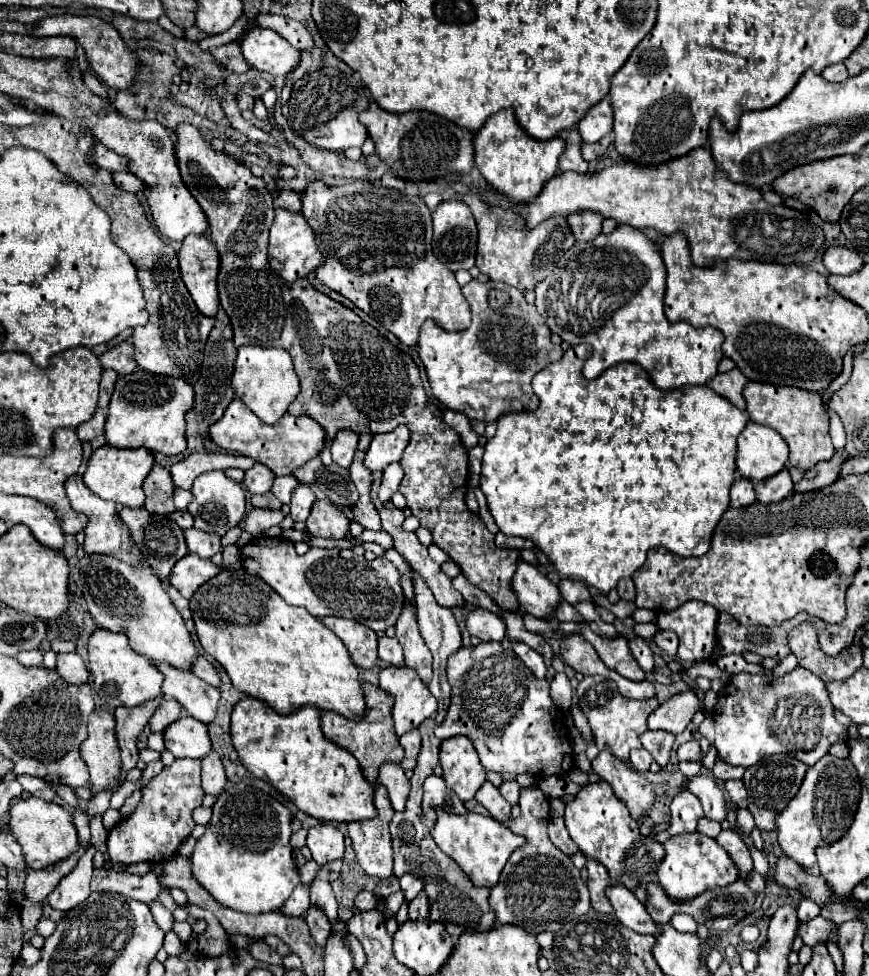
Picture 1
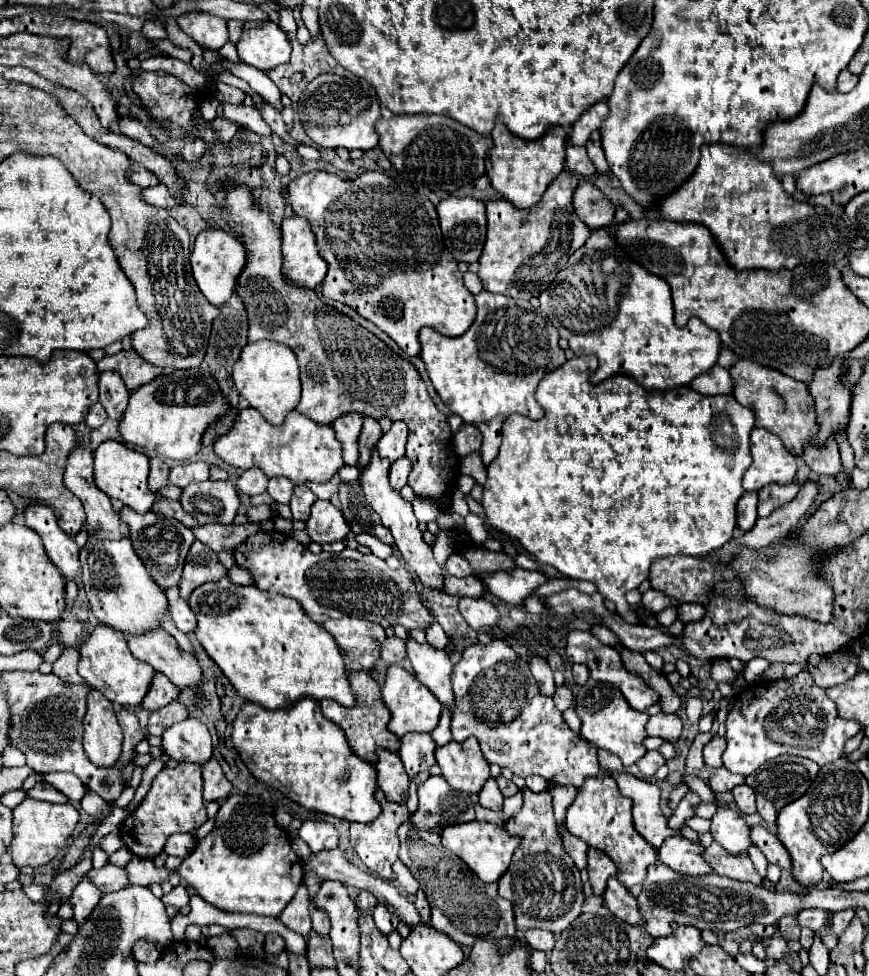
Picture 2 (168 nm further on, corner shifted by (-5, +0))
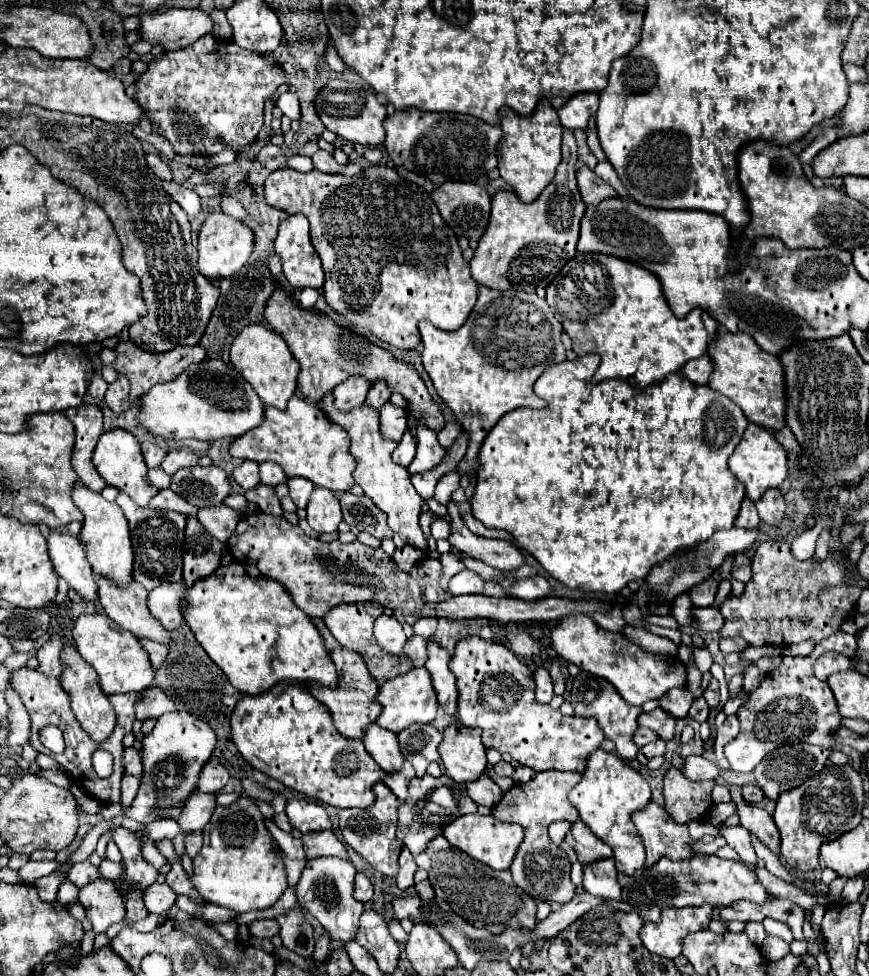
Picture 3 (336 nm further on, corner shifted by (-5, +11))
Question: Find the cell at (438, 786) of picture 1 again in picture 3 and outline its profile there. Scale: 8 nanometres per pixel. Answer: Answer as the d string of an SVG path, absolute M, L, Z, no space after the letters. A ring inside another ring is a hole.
M424 775L422 779L418 779L418 777L414 777L412 781L410 781L410 787L408 787L408 799L398 807L398 831L396 831L396 837L412 851L412 853L422 853L426 847L428 847L428 841L430 839L434 839L434 837L438 837L440 833L442 833L442 829L450 823L450 821L454 821L458 815L456 815L456 809L454 811L450 811L450 809L446 809L446 807L442 807L440 803L434 803L432 799L430 799L430 793L434 793L438 787L442 787L442 785L446 785L448 783L448 787L454 787L454 791L456 789L460 789L460 787L456 787L454 783L450 783L448 779L444 779L444 777L440 777L440 779L434 779L434 777L430 777L430 775Z

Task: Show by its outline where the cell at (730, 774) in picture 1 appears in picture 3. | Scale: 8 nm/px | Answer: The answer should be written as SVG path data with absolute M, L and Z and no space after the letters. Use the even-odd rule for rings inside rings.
M688 755L684 759L684 769L682 773L690 779L690 781L704 781L704 779L718 779L720 777L720 769L714 761L706 759L706 757L698 757L698 755Z

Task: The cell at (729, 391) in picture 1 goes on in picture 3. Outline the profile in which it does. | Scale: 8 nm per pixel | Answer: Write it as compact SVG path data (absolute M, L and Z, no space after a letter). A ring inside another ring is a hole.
M698 357L698 359L694 359L694 361L688 361L688 365L680 369L680 373L682 373L686 379L694 381L696 385L706 385L712 369L714 369L714 365L712 365L710 357Z

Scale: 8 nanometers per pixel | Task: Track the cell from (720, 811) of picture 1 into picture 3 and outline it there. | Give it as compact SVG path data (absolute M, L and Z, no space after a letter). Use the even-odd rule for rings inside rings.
M736 825L736 827L722 827L720 833L724 835L726 843L740 855L740 859L746 863L746 865L756 865L756 853L750 845L750 833L742 827L742 825Z

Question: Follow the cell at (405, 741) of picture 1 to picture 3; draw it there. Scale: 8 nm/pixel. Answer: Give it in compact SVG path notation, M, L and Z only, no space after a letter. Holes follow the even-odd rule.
M432 723L428 725L410 725L410 729L404 729L398 733L398 743L404 759L412 763L418 777L424 777L426 767L432 761L438 761L438 745L442 741L442 735L434 729Z

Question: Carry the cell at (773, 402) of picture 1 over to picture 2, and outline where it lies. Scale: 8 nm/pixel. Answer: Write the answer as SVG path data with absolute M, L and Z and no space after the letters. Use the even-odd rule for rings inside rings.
M738 360L730 368L730 374L736 382L734 398L756 414L756 426L766 428L768 432L774 432L786 444L786 450L790 454L802 456L804 446L812 442L814 436L818 434L814 398L810 396L808 386L798 380L790 380L780 372L754 364L750 360Z

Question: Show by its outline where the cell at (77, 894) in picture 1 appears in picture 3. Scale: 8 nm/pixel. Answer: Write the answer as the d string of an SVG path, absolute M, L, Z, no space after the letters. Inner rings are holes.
M96 879L80 889L80 903L86 909L86 917L92 921L94 933L104 933L112 923L120 923L126 917L126 903L118 891L116 881Z

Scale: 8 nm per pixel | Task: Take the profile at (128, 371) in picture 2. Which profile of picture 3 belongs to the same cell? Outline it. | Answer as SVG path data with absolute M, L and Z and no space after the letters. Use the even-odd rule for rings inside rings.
M122 341L118 343L114 349L102 349L100 353L100 361L104 365L110 365L114 367L120 375L124 375L128 381L130 381L130 399L132 401L140 401L140 397L144 393L150 391L152 385L156 383L166 383L166 381L172 381L174 377L178 377L188 365L192 363L200 363L206 359L206 349L202 345L192 345L192 347L176 347L172 351L166 351L166 353L150 353L150 351L144 351L140 349L138 345L134 345L132 341Z

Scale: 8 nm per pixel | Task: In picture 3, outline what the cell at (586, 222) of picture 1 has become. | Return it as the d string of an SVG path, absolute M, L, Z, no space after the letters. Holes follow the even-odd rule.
M582 167L578 169L576 173L576 179L578 179L578 189L580 189L580 195L582 195L582 201L586 205L598 205L598 201L602 199L608 199L608 197L616 197L616 191L604 183L592 169L588 167Z

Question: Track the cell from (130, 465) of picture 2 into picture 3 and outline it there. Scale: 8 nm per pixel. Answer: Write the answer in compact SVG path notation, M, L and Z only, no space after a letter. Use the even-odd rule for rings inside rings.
M122 427L110 429L110 431L106 431L106 433L100 437L92 461L94 461L96 471L100 473L100 477L102 477L108 485L112 485L112 487L116 487L118 491L126 493L134 503L138 503L138 505L142 505L142 507L146 507L148 501L158 493L158 487L154 487L154 485L148 481L148 475L146 475L146 473L148 473L148 467L146 467L146 463L144 463L142 453L140 453L140 443L136 441L136 437L134 437L130 431L126 431L126 429L122 429Z

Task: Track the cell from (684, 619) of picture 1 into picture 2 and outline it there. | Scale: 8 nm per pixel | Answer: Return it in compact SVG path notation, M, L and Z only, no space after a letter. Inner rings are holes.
M682 604L678 606L678 620L682 620L684 624L688 624L690 620L702 620L702 616L706 614L706 608L702 604Z

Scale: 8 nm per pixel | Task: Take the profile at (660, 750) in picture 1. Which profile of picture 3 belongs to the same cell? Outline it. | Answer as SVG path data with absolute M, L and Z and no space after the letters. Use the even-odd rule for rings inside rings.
M640 727L636 733L634 733L634 743L638 745L638 747L644 747L646 743L652 743L652 741L656 741L658 739L658 735L652 731L652 729L646 729L646 727Z

